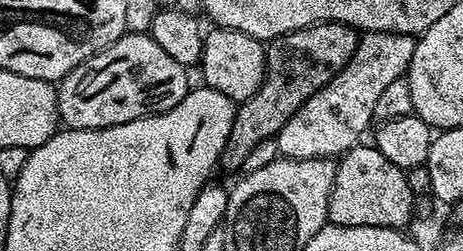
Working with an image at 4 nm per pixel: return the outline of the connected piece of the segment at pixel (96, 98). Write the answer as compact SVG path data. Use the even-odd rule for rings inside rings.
M141 32L124 34L102 52L73 68L57 85L58 119L67 128L107 128L132 122L141 116L167 112L181 102L192 87L192 81L186 77L186 72L187 65L176 62L176 58L160 50L160 46L156 46L156 42L149 34Z

